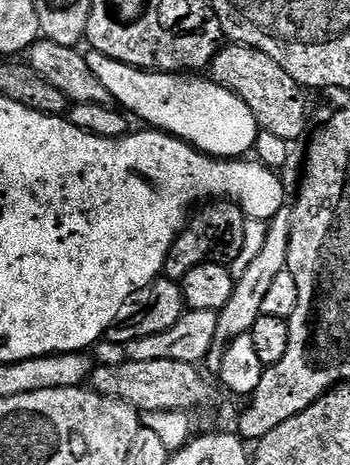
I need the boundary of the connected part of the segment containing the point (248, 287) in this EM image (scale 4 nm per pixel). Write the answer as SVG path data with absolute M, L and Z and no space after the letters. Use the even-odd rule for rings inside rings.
M289 206L279 207L276 217L269 220L264 245L260 245L259 255L248 264L248 269L244 269L242 275L235 278L232 297L228 301L228 305L224 305L224 309L218 312L215 344L225 345L231 343L236 337L248 335L252 325L256 325L258 318L263 315L262 306L264 305L264 296L268 294L268 288L271 287L272 281L276 281L276 277L280 277L280 273L286 270L291 237L291 208Z

